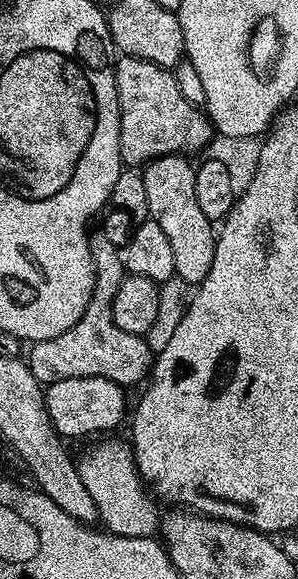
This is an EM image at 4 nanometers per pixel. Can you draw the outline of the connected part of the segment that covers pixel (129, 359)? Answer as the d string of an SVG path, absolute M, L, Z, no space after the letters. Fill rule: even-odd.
M91 231L90 253L94 263L94 289L92 298L80 314L80 322L64 334L47 340L35 340L29 345L28 363L32 374L43 384L60 382L64 378L108 378L123 386L141 385L149 377L154 366L155 349L150 349L146 336L133 336L128 330L116 326L112 318L112 302L116 302L116 290L124 282L127 270L122 261L119 245L113 244L102 232Z

